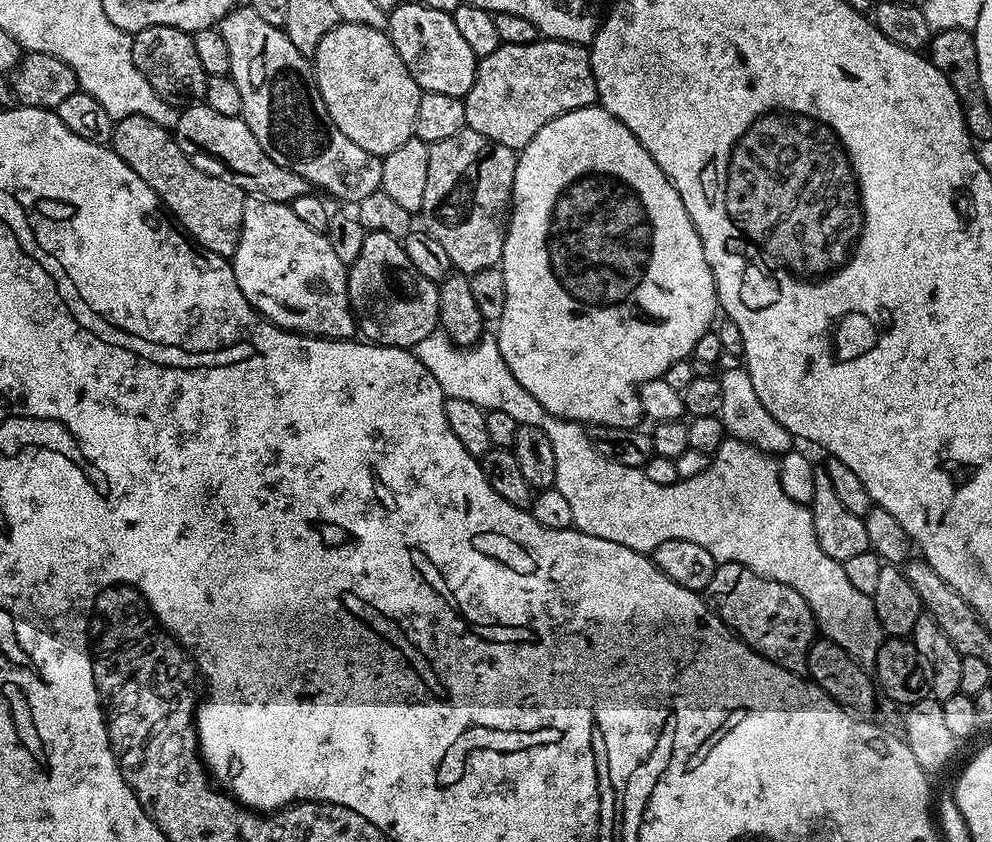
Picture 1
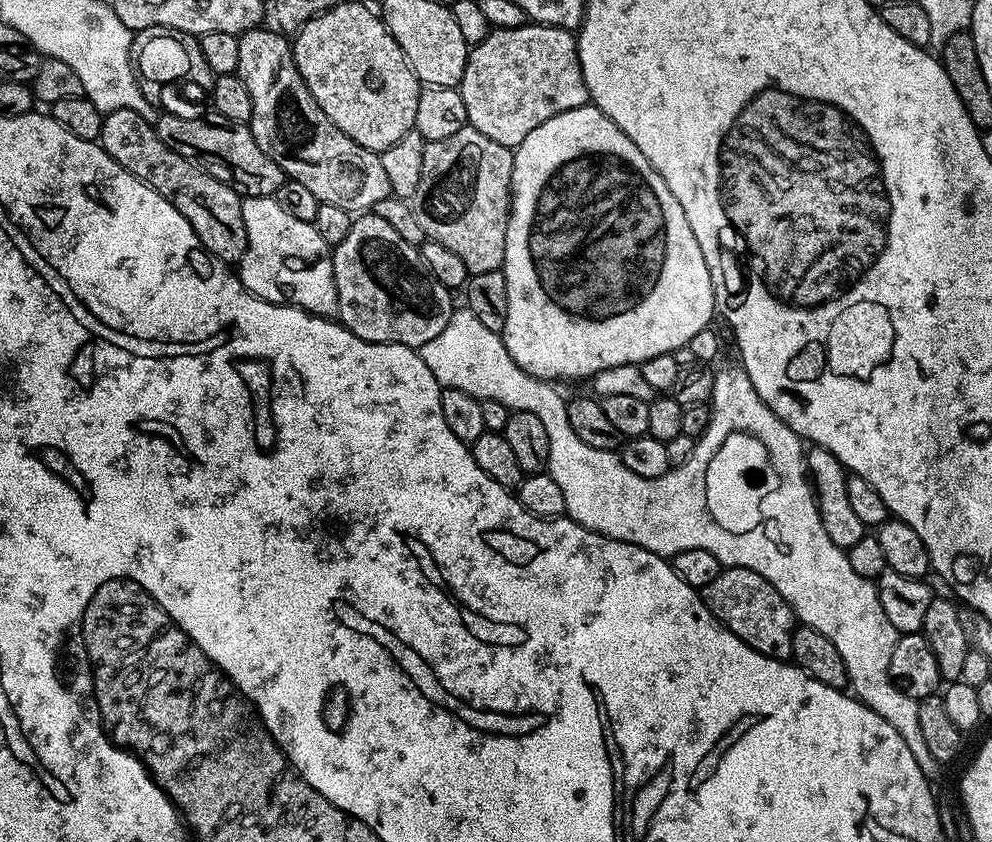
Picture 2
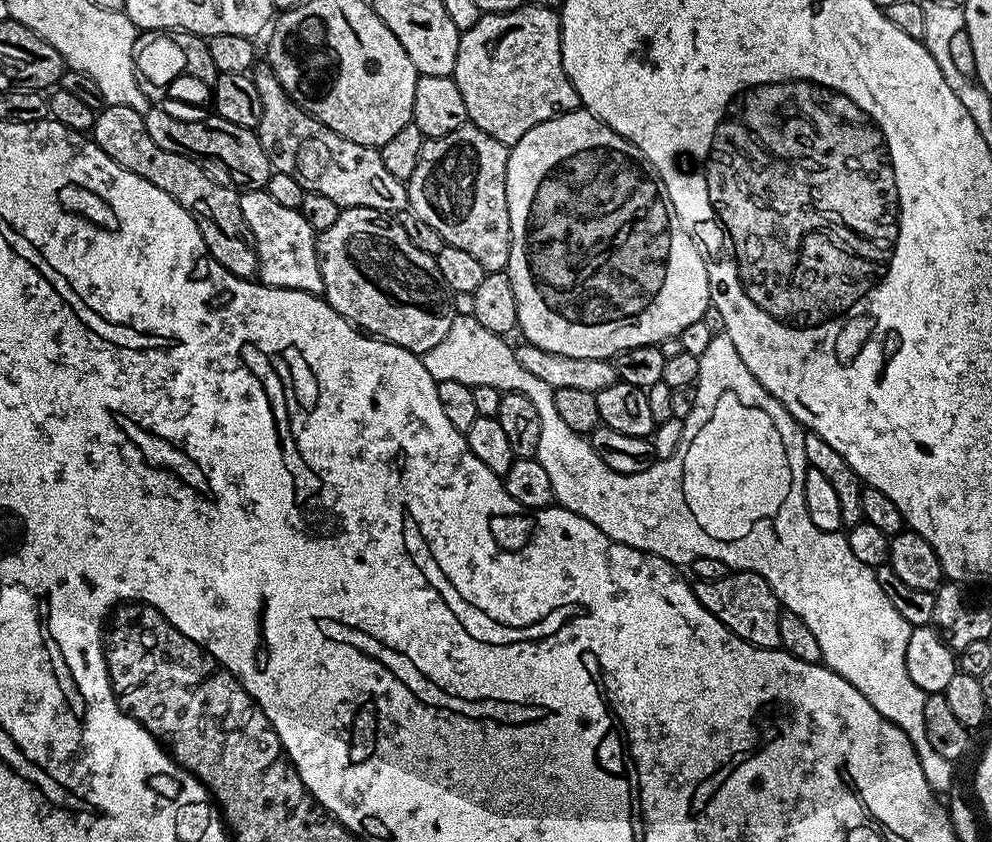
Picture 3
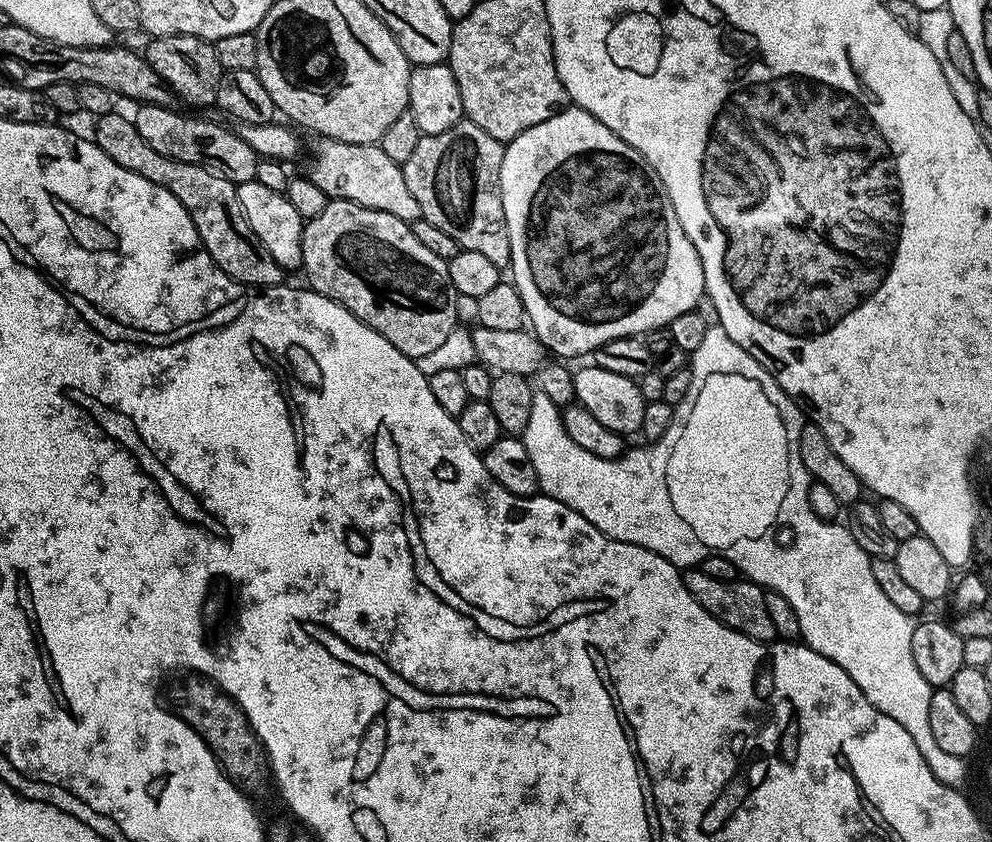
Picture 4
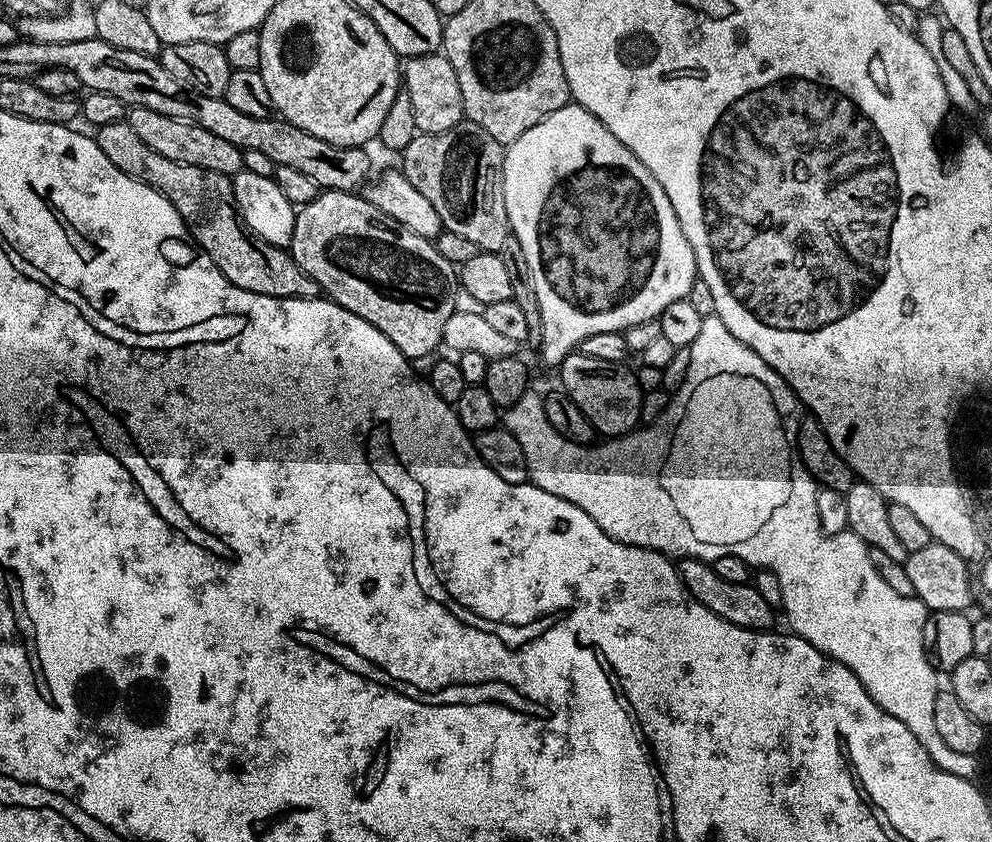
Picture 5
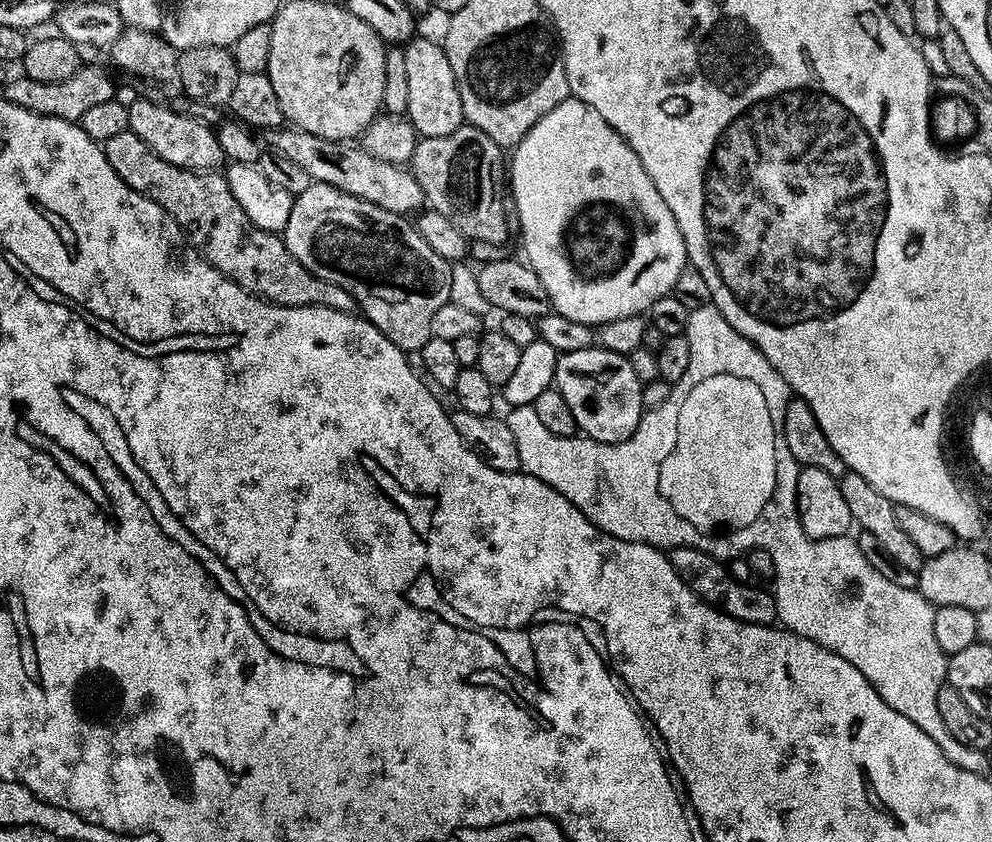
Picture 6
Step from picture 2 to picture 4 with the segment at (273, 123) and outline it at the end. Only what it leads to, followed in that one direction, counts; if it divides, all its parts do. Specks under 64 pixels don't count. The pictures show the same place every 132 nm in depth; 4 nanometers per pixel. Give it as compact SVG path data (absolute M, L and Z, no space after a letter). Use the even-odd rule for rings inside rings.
M323 138L315 142L310 178L314 186L319 186L329 198L349 200L358 206L382 210L409 222L421 219L418 202L414 194L410 194L410 186L406 186L403 167L386 158L379 144L347 144Z

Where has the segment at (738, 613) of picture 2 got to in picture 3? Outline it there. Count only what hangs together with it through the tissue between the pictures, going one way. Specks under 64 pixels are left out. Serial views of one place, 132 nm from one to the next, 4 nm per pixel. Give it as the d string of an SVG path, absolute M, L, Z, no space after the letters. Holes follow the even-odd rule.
M732 570L717 580L696 580L692 584L692 593L710 614L714 614L714 618L718 618L718 622L722 622L722 626L726 626L726 630L738 634L738 638L759 648L780 648L778 622L782 605L766 578L753 572Z

